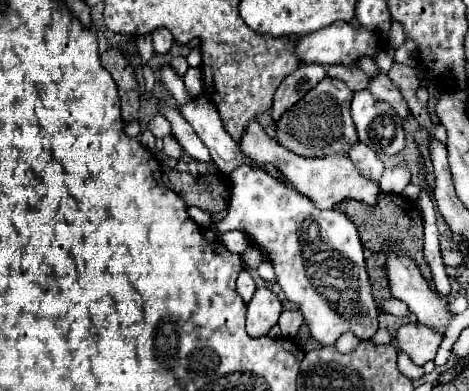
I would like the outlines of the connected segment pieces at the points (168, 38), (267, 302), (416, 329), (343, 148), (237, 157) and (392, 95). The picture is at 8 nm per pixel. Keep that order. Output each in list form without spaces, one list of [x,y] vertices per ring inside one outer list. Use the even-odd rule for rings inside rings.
[[[158,30],[158,32],[152,32],[152,40],[154,40],[154,50],[158,54],[168,54],[170,48],[174,46],[174,38],[168,30]]]
[[[258,288],[254,292],[252,302],[248,304],[246,316],[246,332],[252,338],[266,336],[272,326],[276,326],[282,312],[282,304],[278,296],[268,288]]]
[[[420,322],[404,324],[396,334],[398,348],[408,354],[416,366],[424,366],[426,362],[434,360],[442,338],[444,336],[440,336],[440,332],[432,332],[432,328],[424,328]]]
[[[324,78],[316,88],[312,88],[298,104],[294,104],[278,122],[278,142],[290,152],[306,158],[342,154],[346,156],[352,144],[358,142],[354,122],[350,118],[350,100],[352,90],[334,78]]]
[[[204,94],[200,96],[200,100],[196,100],[196,104],[188,104],[188,112],[182,112],[182,114],[190,122],[190,126],[198,134],[198,138],[206,144],[206,148],[210,150],[210,158],[218,164],[218,168],[224,174],[230,174],[236,168],[240,168],[242,164],[246,164],[252,168],[266,170],[276,180],[288,184],[288,180],[284,180],[284,174],[278,168],[272,168],[272,164],[262,166],[256,160],[252,160],[250,156],[244,156],[244,152],[240,152],[240,144],[236,140],[232,140],[232,136],[224,130],[224,124],[220,120],[214,104]]]
[[[380,72],[376,78],[372,78],[368,90],[370,90],[372,96],[376,96],[378,100],[388,102],[388,104],[392,106],[392,110],[394,110],[400,118],[406,118],[406,116],[410,114],[410,108],[408,108],[406,100],[402,98],[398,86],[396,86],[396,84],[386,76],[386,74]]]

